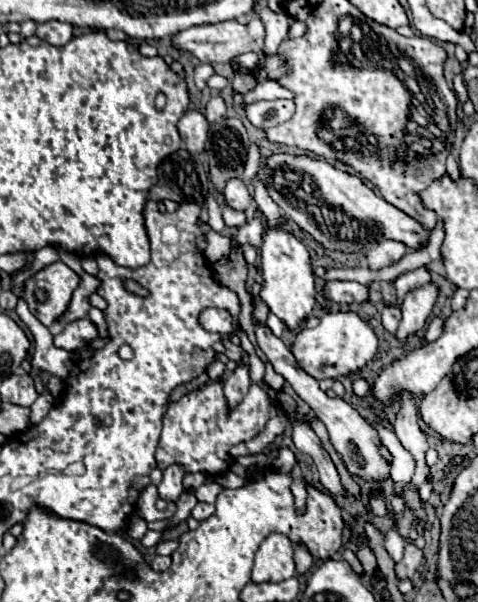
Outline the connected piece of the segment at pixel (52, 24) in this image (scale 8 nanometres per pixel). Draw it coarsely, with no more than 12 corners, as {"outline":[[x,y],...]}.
{"outline":[[63,21],[37,25],[39,39],[59,47],[73,37],[73,27]]}

